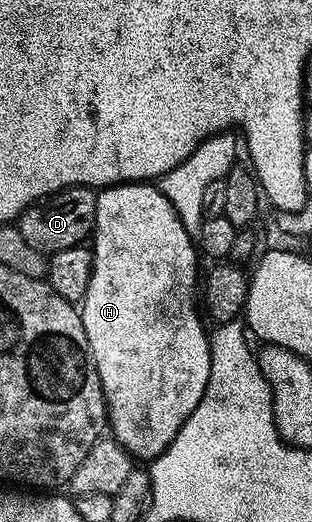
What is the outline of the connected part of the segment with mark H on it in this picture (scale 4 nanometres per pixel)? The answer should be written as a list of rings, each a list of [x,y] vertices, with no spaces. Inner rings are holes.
[[[138,181],[135,183],[115,183],[111,187],[102,187],[97,191],[97,208],[95,209],[95,221],[93,222],[93,233],[91,236],[91,250],[93,252],[93,268],[91,277],[87,281],[85,297],[79,304],[83,329],[89,346],[89,357],[97,366],[97,376],[101,382],[101,388],[105,394],[105,405],[107,408],[107,427],[112,438],[117,444],[132,455],[134,460],[152,461],[162,455],[171,445],[171,441],[179,433],[179,429],[187,421],[189,414],[199,405],[203,393],[209,384],[211,373],[211,353],[209,351],[209,335],[201,324],[201,315],[197,312],[197,299],[193,294],[197,291],[197,259],[199,251],[195,246],[194,236],[179,221],[179,213],[163,197],[160,186],[149,181]]]

